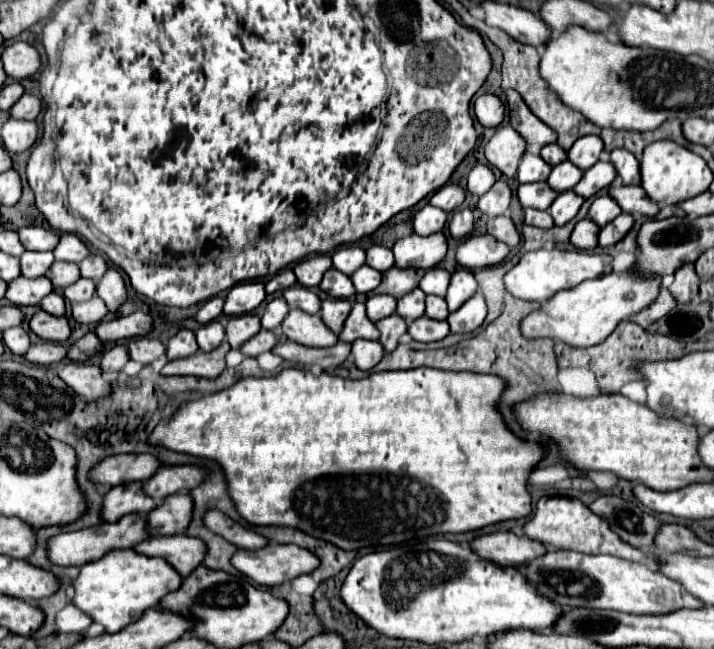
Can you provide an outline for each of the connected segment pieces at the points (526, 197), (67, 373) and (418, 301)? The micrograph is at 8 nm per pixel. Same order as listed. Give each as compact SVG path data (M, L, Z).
M526 183L518 187L518 199L522 207L532 207L532 209L548 209L550 203L554 201L556 191L548 187L548 183Z
M66 363L58 367L58 375L60 379L64 379L64 383L68 383L68 387L72 387L78 395L82 395L88 401L110 393L110 385L102 379L100 367L96 365Z
M414 289L410 293L406 293L404 297L398 299L398 305L396 305L396 313L400 317L404 317L406 321L414 321L416 317L422 317L424 315L424 291L420 289Z

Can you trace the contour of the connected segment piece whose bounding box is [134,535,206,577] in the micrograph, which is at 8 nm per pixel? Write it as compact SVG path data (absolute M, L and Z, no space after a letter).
M160 535L140 541L134 549L136 553L148 557L166 559L182 577L186 577L188 573L192 573L192 567L198 567L202 563L206 545L200 539L188 535Z

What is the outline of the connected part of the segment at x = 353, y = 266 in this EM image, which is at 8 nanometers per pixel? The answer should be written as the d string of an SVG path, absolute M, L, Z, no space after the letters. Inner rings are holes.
M348 245L348 247L338 247L332 253L332 261L338 271L352 275L358 267L362 267L366 263L366 255L364 255L364 249L356 247L356 245Z

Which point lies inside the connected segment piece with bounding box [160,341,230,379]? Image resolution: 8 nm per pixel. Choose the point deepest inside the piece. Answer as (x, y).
(209, 365)

